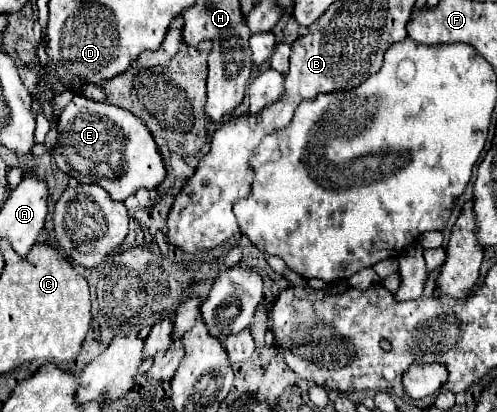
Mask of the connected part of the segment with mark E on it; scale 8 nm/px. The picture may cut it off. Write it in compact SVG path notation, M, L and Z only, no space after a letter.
M75 96L63 108L57 130L59 138L53 158L59 170L79 182L99 184L113 200L123 202L127 196L135 194L137 188L155 190L167 174L157 144L143 120L113 104Z

